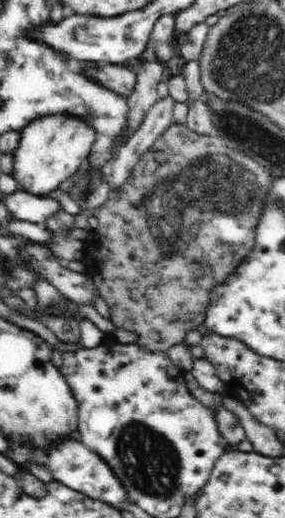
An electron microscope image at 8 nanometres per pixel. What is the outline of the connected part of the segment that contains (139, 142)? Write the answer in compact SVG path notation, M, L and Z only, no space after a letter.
M171 96L160 99L148 110L139 128L120 147L116 148L116 154L109 164L107 173L112 191L119 190L119 186L123 186L127 182L137 160L174 122L175 103Z

